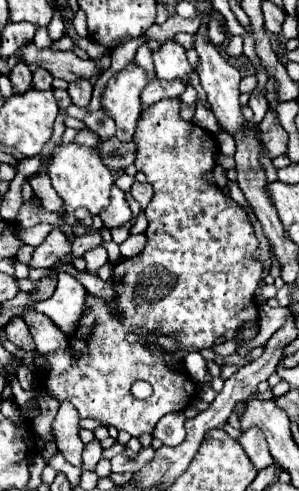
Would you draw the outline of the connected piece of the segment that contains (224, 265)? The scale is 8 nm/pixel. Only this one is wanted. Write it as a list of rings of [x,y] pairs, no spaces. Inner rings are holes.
[[[180,98],[158,100],[156,104],[142,110],[142,116],[134,134],[138,152],[136,168],[146,174],[146,180],[154,188],[154,196],[146,208],[148,218],[148,246],[142,254],[126,258],[112,268],[112,286],[116,290],[116,306],[108,306],[102,298],[86,296],[82,328],[72,334],[70,348],[64,352],[48,354],[48,374],[46,374],[46,392],[58,400],[70,400],[80,418],[96,418],[104,424],[112,424],[118,430],[126,430],[134,438],[142,434],[152,434],[156,422],[170,414],[180,412],[194,398],[196,388],[190,376],[170,368],[166,362],[154,358],[144,342],[126,342],[128,332],[136,334],[166,334],[174,336],[180,352],[174,354],[176,360],[182,360],[184,354],[192,350],[210,348],[220,336],[232,340],[238,336],[238,330],[246,322],[258,320],[258,308],[254,304],[254,290],[260,280],[262,262],[254,258],[258,250],[258,238],[248,214],[216,184],[206,180],[216,166],[218,146],[210,132],[202,130],[194,122],[188,122],[180,116]],[[134,380],[148,380],[154,388],[154,394],[148,400],[134,400],[130,386]]]

